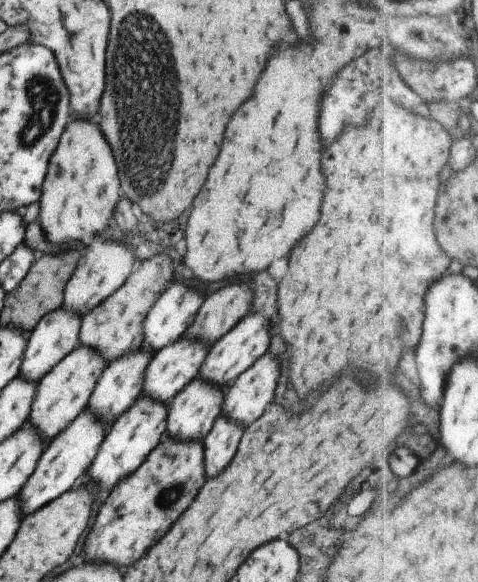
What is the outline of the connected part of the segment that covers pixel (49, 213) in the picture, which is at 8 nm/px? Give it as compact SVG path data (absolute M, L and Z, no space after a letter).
M71 116L59 136L57 148L49 158L38 200L39 215L36 221L45 240L50 244L80 241L88 245L96 240L109 242L109 236L105 240L105 228L119 198L117 188L119 182L115 162L99 128L89 120L75 120Z

